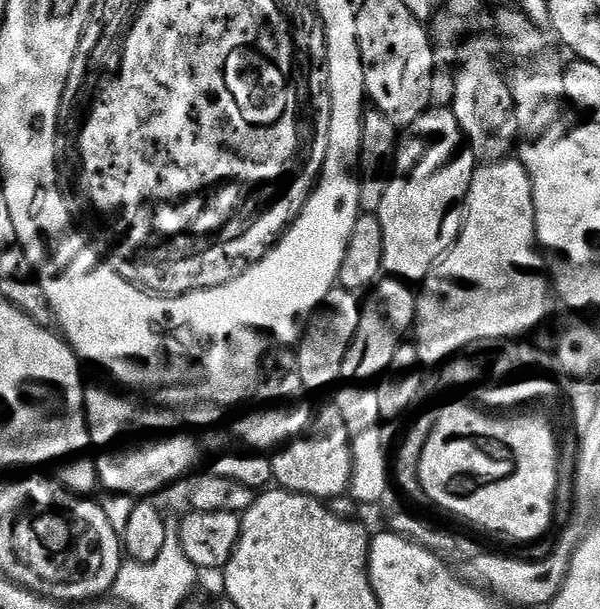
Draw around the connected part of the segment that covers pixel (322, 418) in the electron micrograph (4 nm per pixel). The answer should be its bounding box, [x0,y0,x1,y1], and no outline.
[272,405,352,501]

